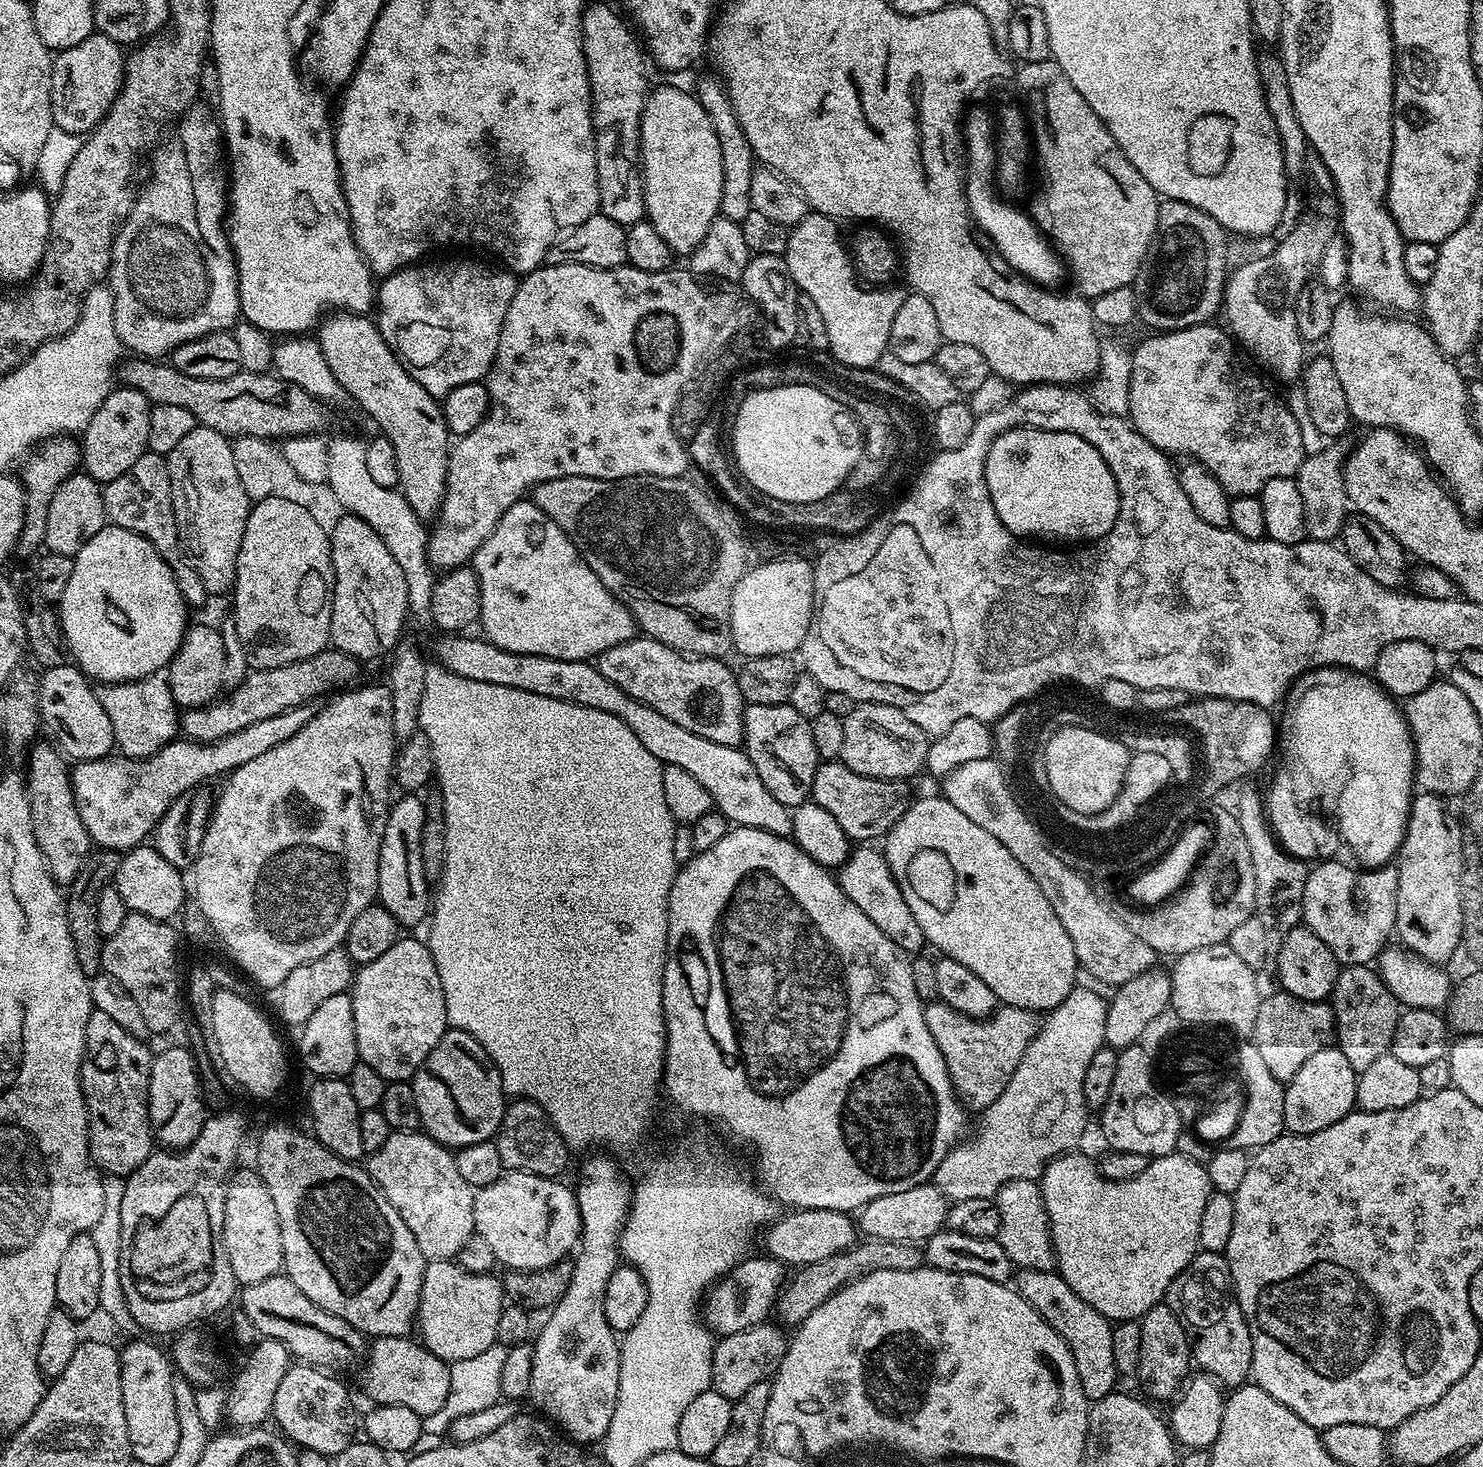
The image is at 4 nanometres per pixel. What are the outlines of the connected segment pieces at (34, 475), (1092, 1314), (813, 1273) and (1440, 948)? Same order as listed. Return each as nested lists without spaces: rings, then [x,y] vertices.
[[[61,434],[55,438],[49,438],[43,441],[43,443],[19,465],[19,468],[21,468],[20,472],[18,471],[18,479],[24,486],[25,507],[22,534],[16,543],[15,555],[17,557],[32,555],[32,557],[35,557],[37,553],[41,551],[44,543],[44,535],[46,534],[46,514],[50,506],[50,498],[54,498],[54,490],[58,490],[58,486],[62,486],[62,482],[66,482],[66,478],[77,471],[77,469],[81,467],[81,464],[81,441]]]
[[[1019,1269],[1014,1276],[1016,1292],[1052,1329],[1066,1342],[1078,1370],[1078,1382],[1082,1382],[1082,1394],[1090,1402],[1106,1398],[1117,1391],[1118,1373],[1114,1366],[1114,1327],[1113,1321],[1106,1319],[1090,1302],[1082,1302],[1070,1286],[1060,1276],[1059,1271]]]
[[[871,1238],[863,1242],[853,1244],[845,1252],[834,1254],[834,1258],[822,1258],[822,1262],[805,1264],[799,1270],[793,1271],[796,1273],[793,1276],[791,1273],[776,1299],[775,1315],[780,1315],[779,1319],[785,1325],[801,1324],[803,1320],[810,1318],[810,1314],[814,1314],[814,1310],[818,1310],[822,1302],[826,1302],[826,1298],[830,1298],[830,1294],[834,1294],[852,1280],[857,1280],[859,1276],[865,1276],[874,1270],[914,1270],[925,1263],[923,1251],[915,1243],[899,1244]]]
[[[1420,792],[1413,799],[1395,865],[1398,870],[1395,935],[1400,935],[1399,943],[1409,952],[1437,966],[1447,965],[1447,960],[1461,951],[1464,938],[1459,890],[1466,832],[1444,804],[1447,803],[1432,792]]]

